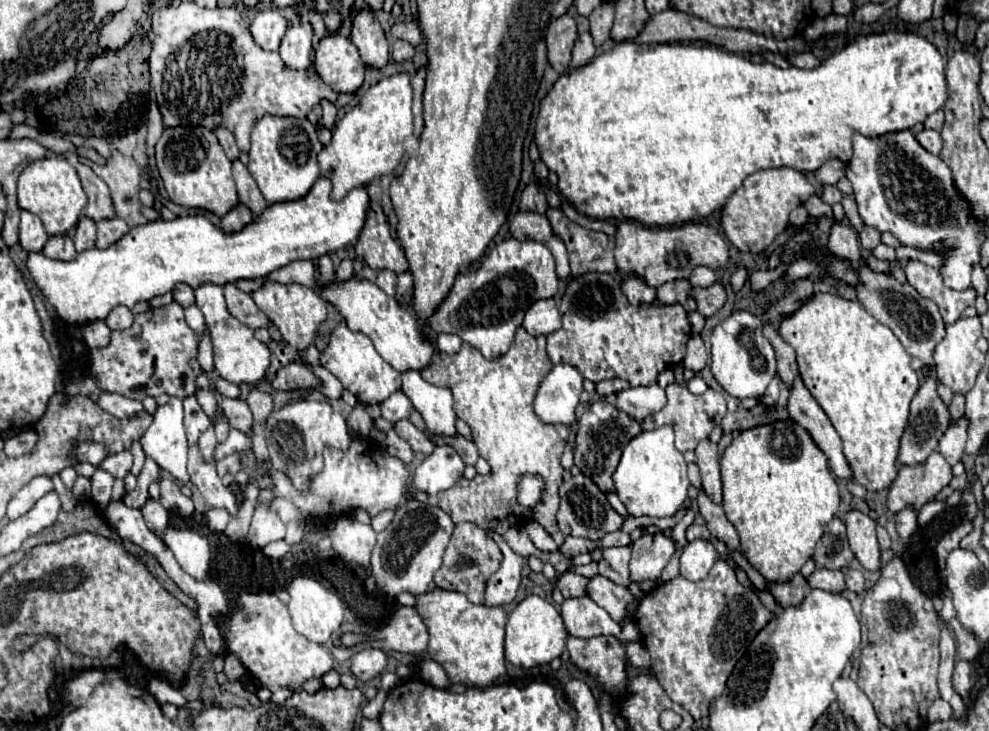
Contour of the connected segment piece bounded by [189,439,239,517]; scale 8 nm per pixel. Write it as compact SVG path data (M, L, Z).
M191 439L191 445L189 445L189 459L191 459L191 463L195 461L195 469L191 467L191 483L201 491L201 495L205 497L205 503L211 509L225 509L225 511L229 511L229 515L235 517L239 511L237 497L231 493L229 487L225 487L221 483L213 463L205 463L201 469L195 439Z

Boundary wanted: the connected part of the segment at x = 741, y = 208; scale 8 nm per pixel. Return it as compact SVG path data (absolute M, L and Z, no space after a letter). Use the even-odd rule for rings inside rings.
M791 167L763 169L749 175L721 209L721 227L727 239L745 253L763 253L773 239L789 225L789 213L815 193L801 171Z

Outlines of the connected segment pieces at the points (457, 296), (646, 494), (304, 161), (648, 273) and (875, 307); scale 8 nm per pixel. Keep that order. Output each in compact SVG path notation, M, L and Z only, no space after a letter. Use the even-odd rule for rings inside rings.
M507 239L495 245L483 259L479 269L463 271L447 299L429 319L429 327L439 333L457 333L465 343L483 353L485 359L499 359L513 343L515 331L525 311L539 299L553 297L559 289L555 259L551 251L537 241Z
M657 427L653 431L641 431L633 437L621 453L621 461L613 473L615 493L633 517L671 517L687 499L687 463L683 453L675 449L673 429Z
M265 115L261 117L251 131L251 149L249 149L249 173L257 181L265 201L293 201L305 197L315 179L319 177L317 153L323 145L317 139L315 125L309 119L299 117L275 117Z
M623 221L615 233L615 261L621 279L639 275L649 287L661 287L667 281L689 279L699 265L721 269L729 261L729 249L719 233L703 223L683 223L679 227L643 227L633 221Z
M859 267L861 283L855 287L863 307L883 325L891 327L911 357L921 359L925 365L933 365L933 349L945 335L945 325L937 305L931 299L921 297L909 283L899 283L891 275L873 273L867 267Z

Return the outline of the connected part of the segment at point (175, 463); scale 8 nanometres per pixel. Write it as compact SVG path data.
M171 397L153 415L151 427L139 439L147 457L177 481L189 483L187 475L187 437L183 427L183 401Z

